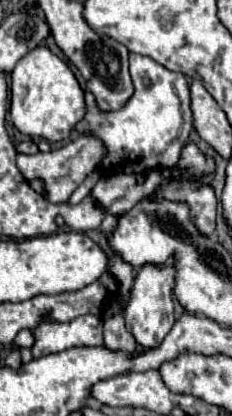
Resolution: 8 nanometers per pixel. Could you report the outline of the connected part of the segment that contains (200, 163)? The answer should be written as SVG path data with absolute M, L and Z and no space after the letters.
M188 144L182 148L178 166L186 168L188 174L200 174L200 176L206 176L214 170L214 162L210 158L206 158L194 144Z

